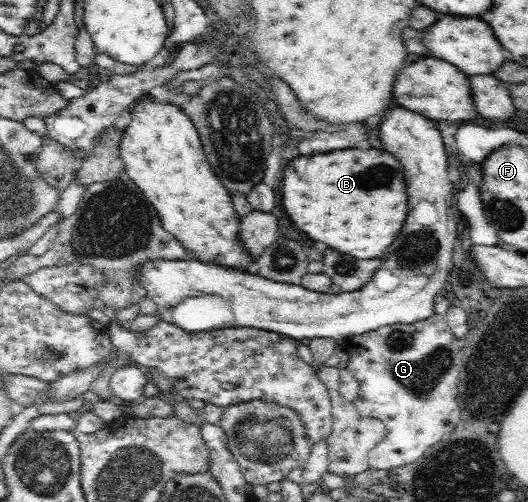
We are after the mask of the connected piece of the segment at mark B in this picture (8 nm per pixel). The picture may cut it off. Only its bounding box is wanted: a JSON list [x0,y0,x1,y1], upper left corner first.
[281,146,407,258]

